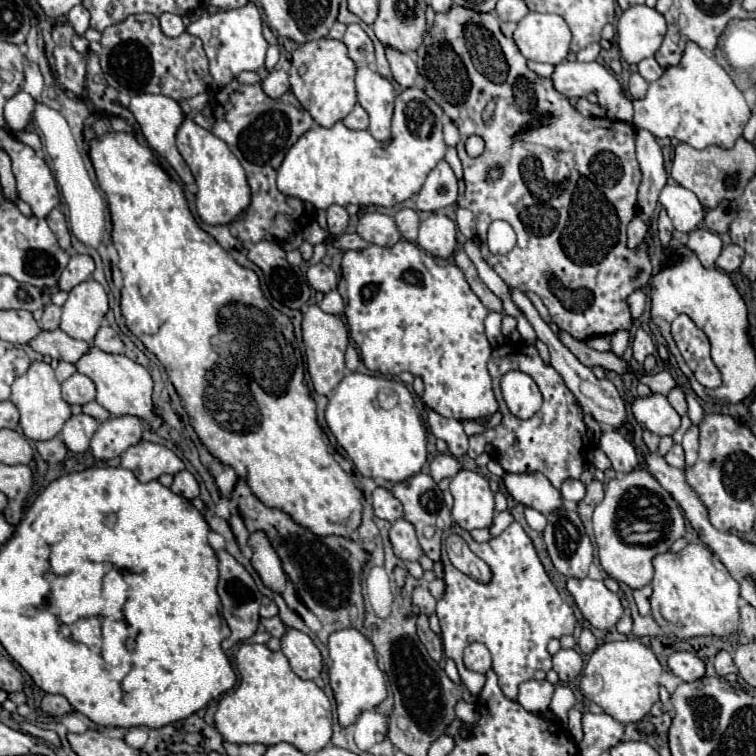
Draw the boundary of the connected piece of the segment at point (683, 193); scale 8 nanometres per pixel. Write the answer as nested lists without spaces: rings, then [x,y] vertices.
[[[667,185],[659,195],[661,205],[667,209],[673,225],[681,233],[693,231],[705,217],[705,211],[697,195],[681,185]]]

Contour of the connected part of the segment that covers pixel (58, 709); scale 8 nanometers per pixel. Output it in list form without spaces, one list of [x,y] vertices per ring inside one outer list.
[[[45,695],[41,701],[41,709],[53,717],[63,717],[73,711],[73,707],[69,705],[69,701],[63,695]]]

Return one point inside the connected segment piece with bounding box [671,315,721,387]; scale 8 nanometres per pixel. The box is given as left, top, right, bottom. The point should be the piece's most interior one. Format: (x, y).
(691, 341)

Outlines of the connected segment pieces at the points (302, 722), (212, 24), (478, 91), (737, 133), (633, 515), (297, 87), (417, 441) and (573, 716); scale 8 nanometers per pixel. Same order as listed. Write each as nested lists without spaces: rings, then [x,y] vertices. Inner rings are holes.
[[[243,643],[235,655],[237,671],[241,675],[239,687],[235,687],[231,693],[223,695],[217,709],[217,731],[223,735],[229,743],[261,743],[261,745],[277,745],[281,741],[291,743],[305,755],[313,755],[321,751],[331,741],[331,703],[323,689],[319,689],[313,681],[305,681],[297,677],[287,657],[281,651],[271,651],[265,645],[251,645]]]
[[[247,1],[247,5],[241,9],[227,9],[227,11],[215,11],[215,13],[203,11],[199,21],[193,21],[185,27],[187,33],[203,41],[213,83],[215,87],[220,88],[233,81],[241,71],[257,71],[259,67],[263,67],[267,41],[261,29],[263,29],[261,13],[257,5],[251,1]]]
[[[461,5],[437,13],[415,55],[425,93],[461,133],[457,153],[463,163],[465,191],[459,193],[457,205],[471,209],[477,217],[483,259],[509,287],[539,295],[561,331],[567,331],[579,341],[629,329],[631,313],[627,295],[645,287],[651,277],[647,243],[635,251],[625,245],[627,223],[637,215],[637,187],[641,183],[641,171],[635,159],[635,127],[607,117],[583,117],[563,93],[553,89],[551,79],[539,77],[527,67],[527,59],[519,53],[513,39],[501,33],[499,19],[493,13],[477,13]],[[489,99],[495,101],[495,119],[493,125],[483,125],[481,111]],[[471,135],[479,135],[485,141],[485,151],[479,157],[469,157],[465,151],[465,141]],[[495,167],[501,169],[501,177],[489,179],[487,173]],[[495,219],[507,221],[517,233],[517,245],[507,255],[491,255],[485,245],[487,227]]]
[[[687,41],[679,65],[667,67],[657,81],[649,83],[645,99],[631,101],[635,107],[635,127],[647,129],[655,137],[671,137],[689,143],[695,149],[705,149],[709,145],[719,145],[723,149],[733,147],[743,135],[743,127],[751,115],[743,93],[719,64],[716,54],[703,51],[693,41]]]
[[[637,469],[607,483],[605,499],[593,511],[593,531],[601,567],[609,577],[627,583],[631,589],[641,589],[653,579],[653,557],[665,553],[673,541],[685,537],[685,515],[653,475]]]
[[[319,39],[319,41],[309,41],[305,45],[299,45],[291,57],[291,73],[289,73],[289,81],[291,81],[291,89],[295,93],[295,97],[299,99],[299,103],[311,113],[311,117],[321,125],[321,127],[333,127],[337,121],[343,121],[351,109],[357,103],[357,91],[355,91],[355,63],[351,61],[351,57],[347,55],[345,43],[337,41],[337,39]]]
[[[357,371],[349,373],[331,395],[325,421],[337,443],[365,477],[399,483],[419,473],[427,461],[425,427],[415,409],[415,399],[403,383]]]
[[[571,709],[569,711],[569,725],[567,725],[567,729],[569,729],[569,733],[573,735],[573,739],[575,739],[575,743],[579,743],[581,739],[583,739],[583,729],[581,729],[581,711],[577,711],[577,709]]]

